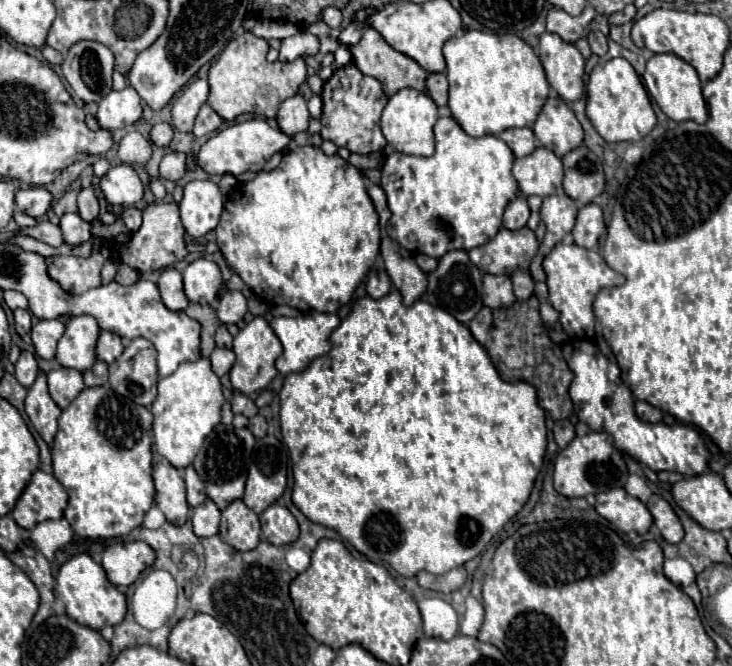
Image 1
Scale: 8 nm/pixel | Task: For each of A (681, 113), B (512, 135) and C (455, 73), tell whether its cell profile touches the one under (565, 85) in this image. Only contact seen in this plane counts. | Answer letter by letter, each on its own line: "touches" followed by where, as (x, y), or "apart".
A: apart
B: apart
C: touches (543, 70)

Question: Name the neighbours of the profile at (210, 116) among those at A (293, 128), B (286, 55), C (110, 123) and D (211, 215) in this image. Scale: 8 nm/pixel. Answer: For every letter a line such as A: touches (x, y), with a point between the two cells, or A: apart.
A: apart
B: apart
C: apart
D: apart

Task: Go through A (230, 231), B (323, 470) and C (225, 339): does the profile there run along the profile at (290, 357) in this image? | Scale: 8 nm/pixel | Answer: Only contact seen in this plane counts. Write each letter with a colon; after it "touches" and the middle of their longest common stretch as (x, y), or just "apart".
A: touches (319, 311)
B: touches (318, 357)
C: apart

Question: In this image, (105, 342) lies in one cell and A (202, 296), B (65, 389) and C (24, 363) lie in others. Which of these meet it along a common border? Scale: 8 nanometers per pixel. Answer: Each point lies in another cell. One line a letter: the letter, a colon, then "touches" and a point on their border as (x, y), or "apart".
A: apart
B: apart
C: apart

